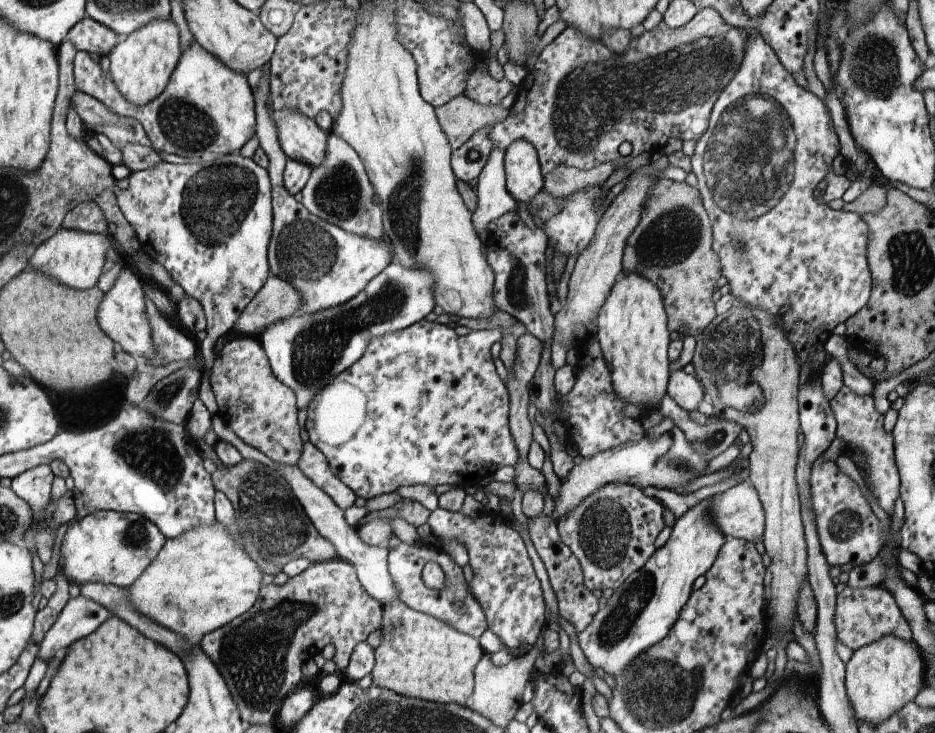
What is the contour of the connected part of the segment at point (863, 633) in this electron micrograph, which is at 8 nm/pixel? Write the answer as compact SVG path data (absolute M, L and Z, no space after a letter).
M846 584L845 589L837 594L834 622L837 640L840 640L842 644L853 651L858 650L861 646L873 643L875 640L880 640L886 635L894 635L905 641L913 640L909 622L898 608L890 590L883 585L852 588Z

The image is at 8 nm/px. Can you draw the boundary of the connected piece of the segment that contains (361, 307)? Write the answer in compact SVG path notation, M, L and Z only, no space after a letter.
M392 262L380 275L376 275L369 282L364 291L359 292L348 302L315 313L298 313L289 319L269 324L257 339L269 357L269 363L277 379L295 392L299 407L306 408L319 390L326 388L335 376L340 375L342 371L352 367L362 358L370 339L409 327L425 319L436 304L434 280L430 269L405 267L398 262Z

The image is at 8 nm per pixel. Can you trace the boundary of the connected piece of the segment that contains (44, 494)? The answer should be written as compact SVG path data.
M42 464L11 480L11 489L31 508L34 521L42 516L42 509L51 498L55 477L51 466Z

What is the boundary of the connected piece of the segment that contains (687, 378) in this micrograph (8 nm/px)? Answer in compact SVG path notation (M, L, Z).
M682 368L670 376L667 395L681 405L686 412L698 410L698 404L703 400L703 386L695 375L687 374Z

